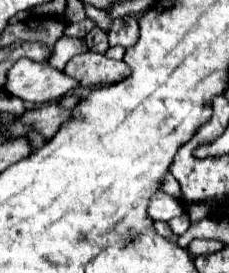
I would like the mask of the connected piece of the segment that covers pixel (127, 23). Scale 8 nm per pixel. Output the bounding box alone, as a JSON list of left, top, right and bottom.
[108,17,138,47]

